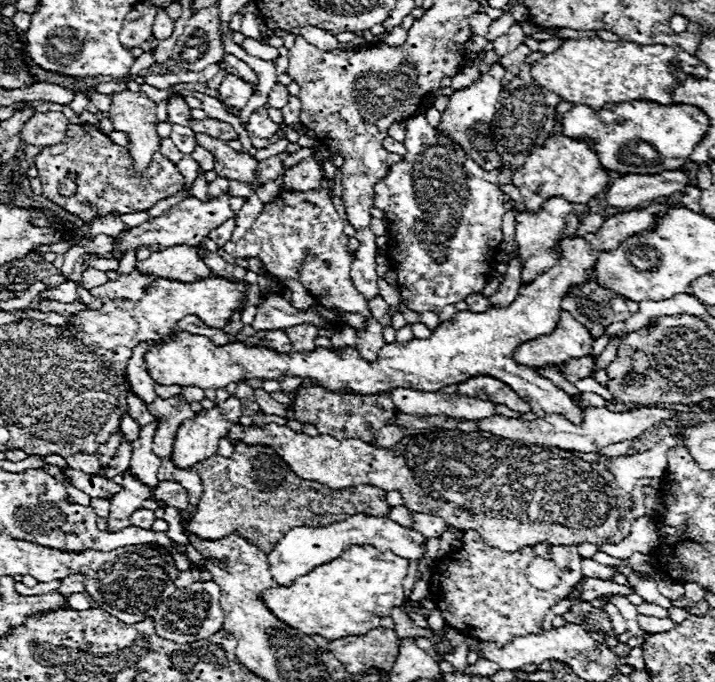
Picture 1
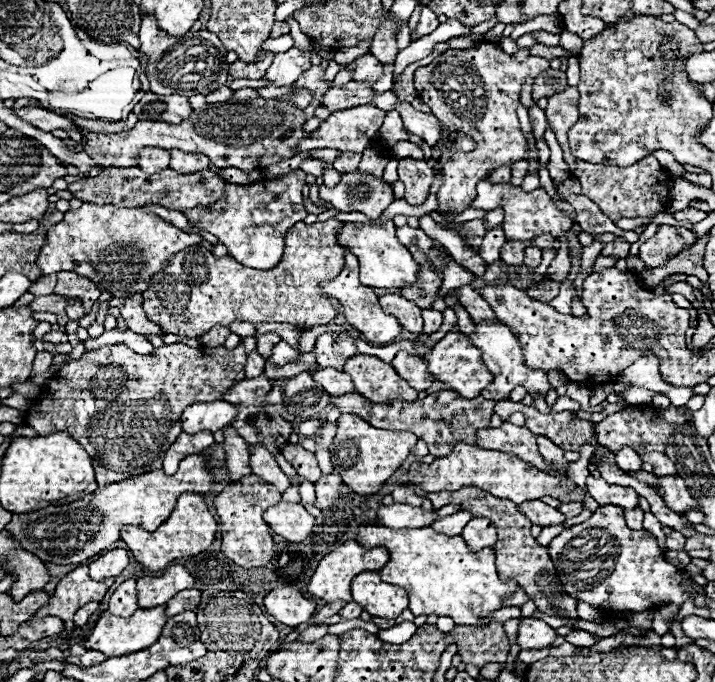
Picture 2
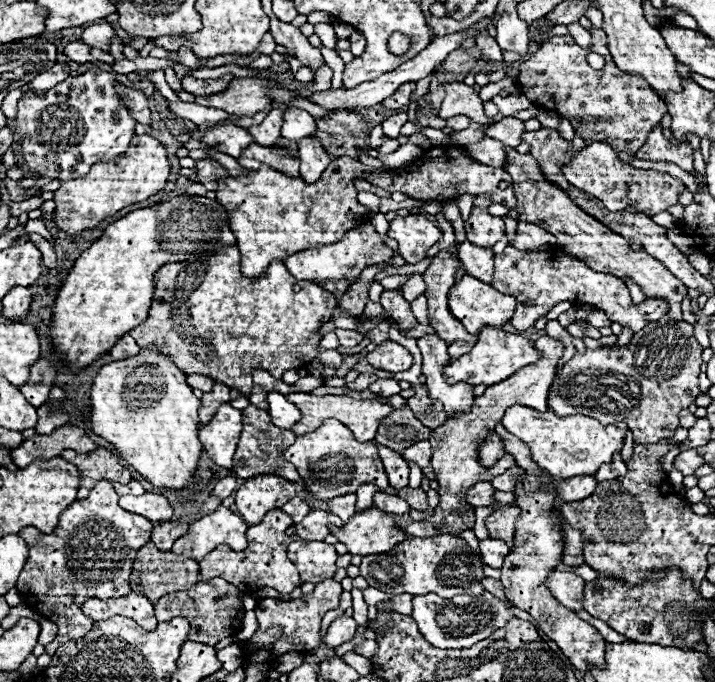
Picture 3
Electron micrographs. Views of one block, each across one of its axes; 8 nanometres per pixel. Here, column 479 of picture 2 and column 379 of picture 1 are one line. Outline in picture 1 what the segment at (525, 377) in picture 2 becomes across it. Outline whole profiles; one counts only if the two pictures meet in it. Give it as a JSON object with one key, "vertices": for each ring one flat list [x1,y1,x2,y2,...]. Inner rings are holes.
{"vertices":[[324,180,322,188,310,192,296,192,290,196,290,190,282,190,272,204,264,204,262,214,246,232,246,236,240,242,226,242,224,248,230,256,236,258,258,256,270,274,302,282,312,292,316,302,326,308,336,308,342,312,362,312,364,316,368,316,370,326,366,332,358,332,356,348,366,360,374,360,376,352,384,344,382,326,372,318,366,298,354,288,350,280,354,254,348,252,348,236,342,230,344,220,334,210,330,188]]}

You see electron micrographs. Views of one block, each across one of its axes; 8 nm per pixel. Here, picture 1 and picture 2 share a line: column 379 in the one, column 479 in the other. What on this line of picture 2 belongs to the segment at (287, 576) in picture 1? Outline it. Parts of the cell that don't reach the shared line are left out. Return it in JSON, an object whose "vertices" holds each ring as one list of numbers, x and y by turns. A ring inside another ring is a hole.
{"vertices":[[472,518,462,532,462,538,472,550,480,548,492,548,496,542,496,528,490,520,486,518]]}

